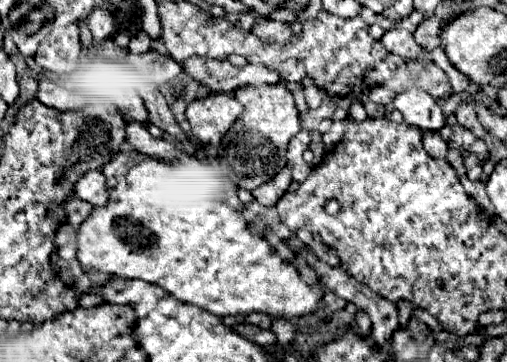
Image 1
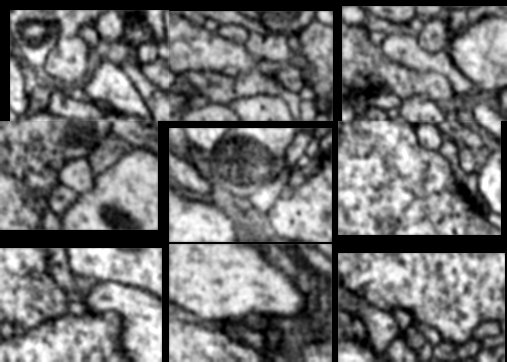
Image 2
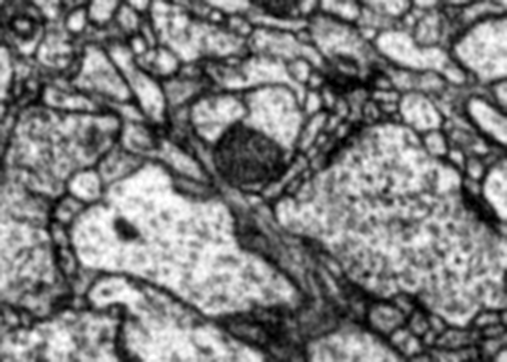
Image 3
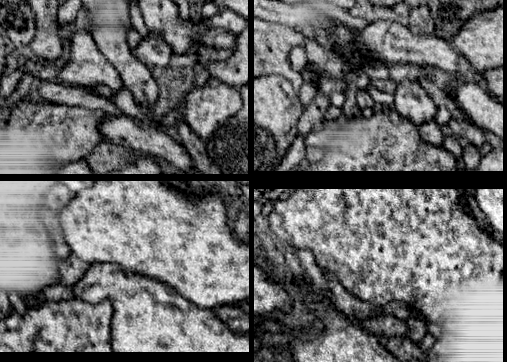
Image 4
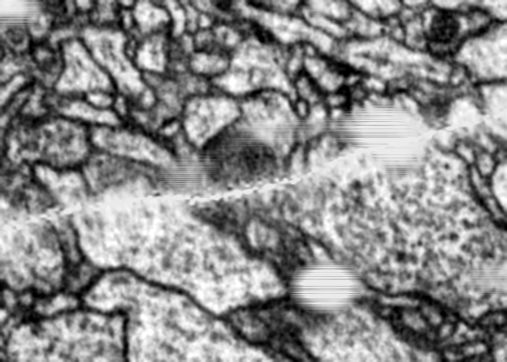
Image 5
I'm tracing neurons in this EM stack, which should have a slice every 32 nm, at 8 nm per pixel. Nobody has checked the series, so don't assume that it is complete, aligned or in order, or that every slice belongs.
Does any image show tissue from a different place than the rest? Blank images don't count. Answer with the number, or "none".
none

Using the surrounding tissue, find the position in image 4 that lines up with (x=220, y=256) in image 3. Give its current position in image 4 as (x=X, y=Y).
(x=215, y=246)

